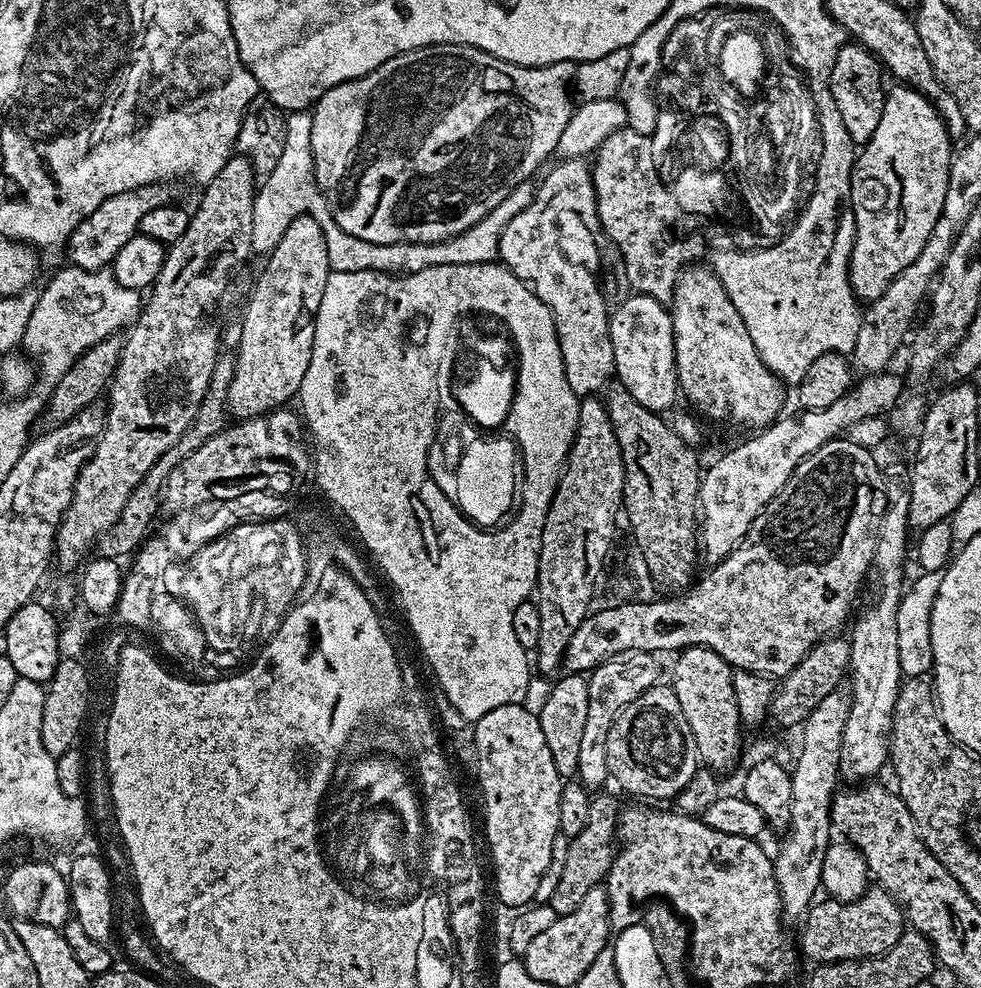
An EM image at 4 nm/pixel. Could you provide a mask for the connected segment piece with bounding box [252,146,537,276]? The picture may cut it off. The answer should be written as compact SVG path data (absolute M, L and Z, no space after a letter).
M289 146L284 149L280 159L280 176L276 176L276 180L263 177L254 202L253 253L272 252L274 246L278 246L278 238L282 238L282 234L286 234L286 226L290 226L290 222L294 222L294 218L307 214L316 219L318 226L322 226L328 251L328 267L333 272L391 272L409 276L418 270L426 270L430 266L490 264L499 257L500 235L506 228L506 222L510 222L510 218L514 218L514 214L518 214L526 206L530 206L532 196L537 190L537 185L532 182L509 188L483 215L476 219L474 226L470 226L470 230L446 238L442 242L379 244L378 242L362 242L362 238L354 238L354 234L346 234L346 230L337 226L332 212L328 208L328 203L324 201L324 195L316 187L315 169L312 152L308 147Z

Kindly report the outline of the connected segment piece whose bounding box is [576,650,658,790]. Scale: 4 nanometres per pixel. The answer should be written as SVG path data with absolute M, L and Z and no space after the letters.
M624 650L622 654L614 654L606 662L602 662L593 668L587 677L588 689L590 690L590 702L586 713L586 723L582 729L582 739L578 749L578 770L576 776L581 784L589 790L600 790L604 783L609 783L608 763L606 762L606 738L610 738L610 726L614 726L616 716L634 698L638 698L650 687L653 687L652 672L648 669L648 664L658 660L657 653L646 650Z

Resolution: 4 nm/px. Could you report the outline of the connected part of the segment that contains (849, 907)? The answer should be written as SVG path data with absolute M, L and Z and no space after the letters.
M879 886L869 887L868 891L858 900L834 900L824 898L819 902L813 903L812 907L806 913L806 919L803 921L804 933L798 940L798 948L801 953L804 952L810 959L816 960L820 964L836 964L840 960L862 960L866 956L881 956L906 930L906 917L904 909L900 907L895 898L889 892Z

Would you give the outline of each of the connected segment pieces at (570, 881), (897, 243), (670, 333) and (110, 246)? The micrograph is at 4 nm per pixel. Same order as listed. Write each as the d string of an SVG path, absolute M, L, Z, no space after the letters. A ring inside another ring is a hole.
M604 794L592 796L590 822L586 822L586 827L582 829L582 834L578 834L578 838L574 838L568 842L568 849L566 850L566 867L562 869L562 875L558 882L558 886L554 889L554 894L550 894L550 898L547 902L547 907L549 909L553 908L553 913L555 913L556 916L565 916L574 910L578 910L578 906L582 906L582 898L586 898L586 894L590 894L590 890L601 887L601 885L605 883L608 871L612 868L618 807L616 808L616 800L614 797L600 795Z
M896 86L887 93L878 130L859 149L850 178L848 204L856 236L852 239L848 277L857 300L878 299L886 286L922 254L922 246L926 246L926 238L942 214L954 155L951 143L944 119L921 92Z
M631 294L621 302L611 313L608 325L610 338L614 346L614 362L616 363L615 379L626 386L632 399L646 410L657 414L667 413L667 408L678 400L678 385L676 383L676 339L672 325L672 313L661 301L653 296Z
M168 182L147 184L141 188L126 190L122 194L114 194L106 198L106 202L102 202L102 206L98 206L98 210L94 210L94 214L90 214L82 221L68 237L66 245L70 258L68 260L84 271L96 271L111 265L118 250L122 250L122 246L130 242L133 234L140 232L140 223L144 215L150 214L150 210L158 206L173 203L172 186Z

